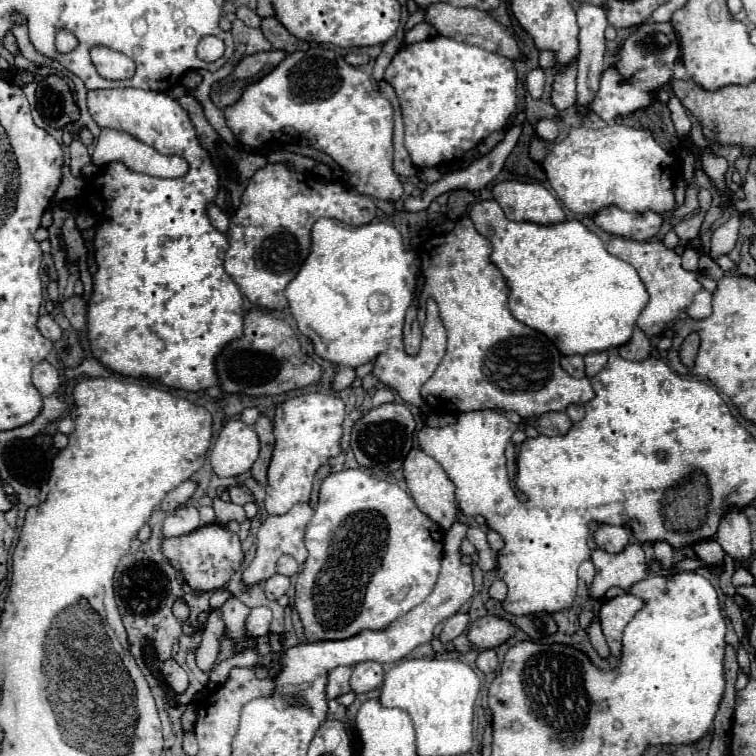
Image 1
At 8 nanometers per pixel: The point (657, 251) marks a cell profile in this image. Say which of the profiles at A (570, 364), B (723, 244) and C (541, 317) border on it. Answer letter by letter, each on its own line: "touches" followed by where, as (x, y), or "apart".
A: apart
B: apart
C: touches (638, 276)

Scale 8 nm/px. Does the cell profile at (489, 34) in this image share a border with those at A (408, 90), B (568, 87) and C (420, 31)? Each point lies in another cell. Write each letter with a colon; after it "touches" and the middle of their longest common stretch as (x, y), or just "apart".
A: touches (476, 46)
B: apart
C: touches (431, 25)

